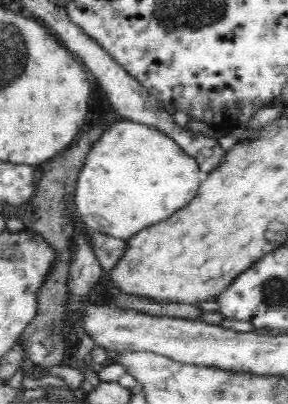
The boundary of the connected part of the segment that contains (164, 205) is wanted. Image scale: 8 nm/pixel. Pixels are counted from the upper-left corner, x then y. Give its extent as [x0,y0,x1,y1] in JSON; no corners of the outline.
[75,118,207,240]

